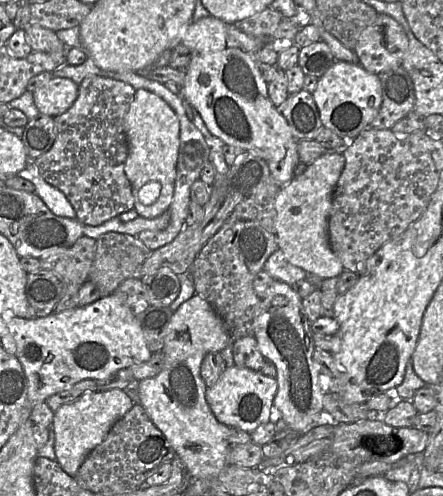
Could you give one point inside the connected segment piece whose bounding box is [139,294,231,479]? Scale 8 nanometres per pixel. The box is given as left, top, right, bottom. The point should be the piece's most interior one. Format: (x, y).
(175, 400)

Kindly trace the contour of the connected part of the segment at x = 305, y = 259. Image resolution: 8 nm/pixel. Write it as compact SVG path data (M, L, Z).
M341 153L323 154L308 166L300 163L295 168L294 178L280 188L275 200L275 237L279 249L291 264L303 269L310 277L318 279L338 278L345 270L331 249L328 234L328 217L332 207L333 193L344 165L345 158Z

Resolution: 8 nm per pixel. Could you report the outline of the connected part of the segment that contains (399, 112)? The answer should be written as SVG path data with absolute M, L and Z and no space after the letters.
M402 66L383 71L378 76L382 87L382 104L371 127L391 129L396 122L414 111L414 84Z

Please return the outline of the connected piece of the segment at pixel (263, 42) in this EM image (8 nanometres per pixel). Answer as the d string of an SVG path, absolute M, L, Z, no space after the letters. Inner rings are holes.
M269 7L252 17L236 22L234 25L256 42L259 42L260 50L276 39L274 32L277 30L283 18L284 16L281 12Z

